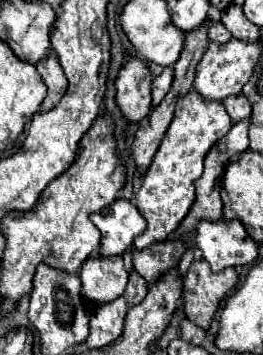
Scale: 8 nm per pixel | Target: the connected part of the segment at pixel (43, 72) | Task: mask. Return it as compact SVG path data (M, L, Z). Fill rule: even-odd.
M49 48L49 54L35 68L37 68L37 74L41 76L41 80L47 86L47 96L41 104L41 110L53 108L63 98L63 92L67 90L65 72L63 72L63 68L61 68L61 64L59 64L59 60L57 60L57 56L51 48Z

